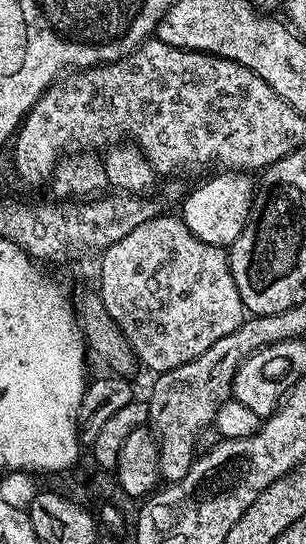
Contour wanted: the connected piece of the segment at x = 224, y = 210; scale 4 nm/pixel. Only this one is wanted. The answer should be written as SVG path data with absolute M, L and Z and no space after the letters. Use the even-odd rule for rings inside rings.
M214 173L207 183L202 183L190 196L180 203L180 217L188 229L208 245L229 249L240 237L244 225L250 219L250 208L254 206L256 183L246 173Z

